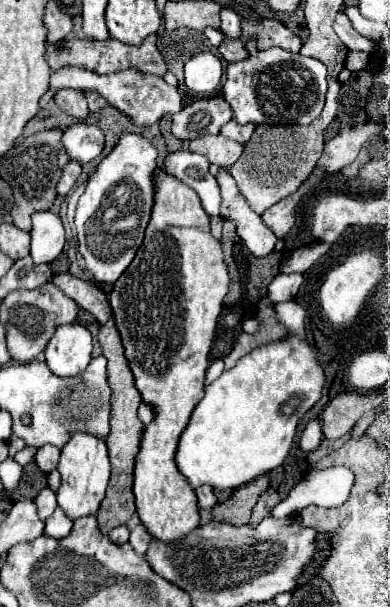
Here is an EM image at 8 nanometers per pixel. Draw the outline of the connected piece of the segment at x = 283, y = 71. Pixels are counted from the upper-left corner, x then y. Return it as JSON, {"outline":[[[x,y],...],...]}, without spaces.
{"outline":[[[279,47],[253,51],[249,59],[241,63],[229,63],[223,83],[223,97],[229,101],[233,109],[233,119],[241,125],[309,125],[321,113],[325,93],[327,67],[313,57],[291,53]]]}

